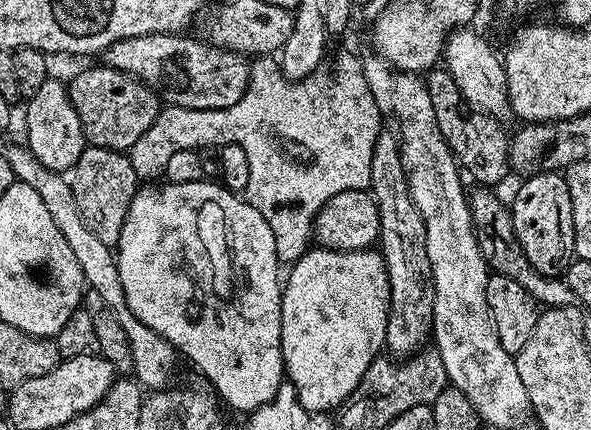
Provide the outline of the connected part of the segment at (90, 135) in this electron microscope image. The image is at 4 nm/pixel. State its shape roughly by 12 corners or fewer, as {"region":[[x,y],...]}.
{"region":[[107,66],[67,81],[91,147],[127,153],[157,95]]}

